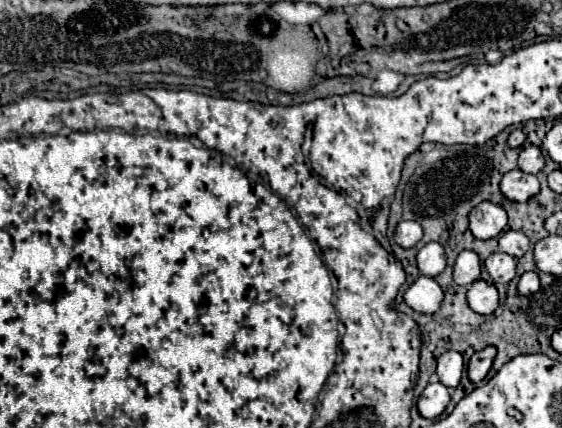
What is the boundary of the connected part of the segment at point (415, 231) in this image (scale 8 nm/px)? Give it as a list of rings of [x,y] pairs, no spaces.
[[[400,221],[394,233],[394,241],[400,247],[414,247],[422,239],[422,227],[416,221]]]

